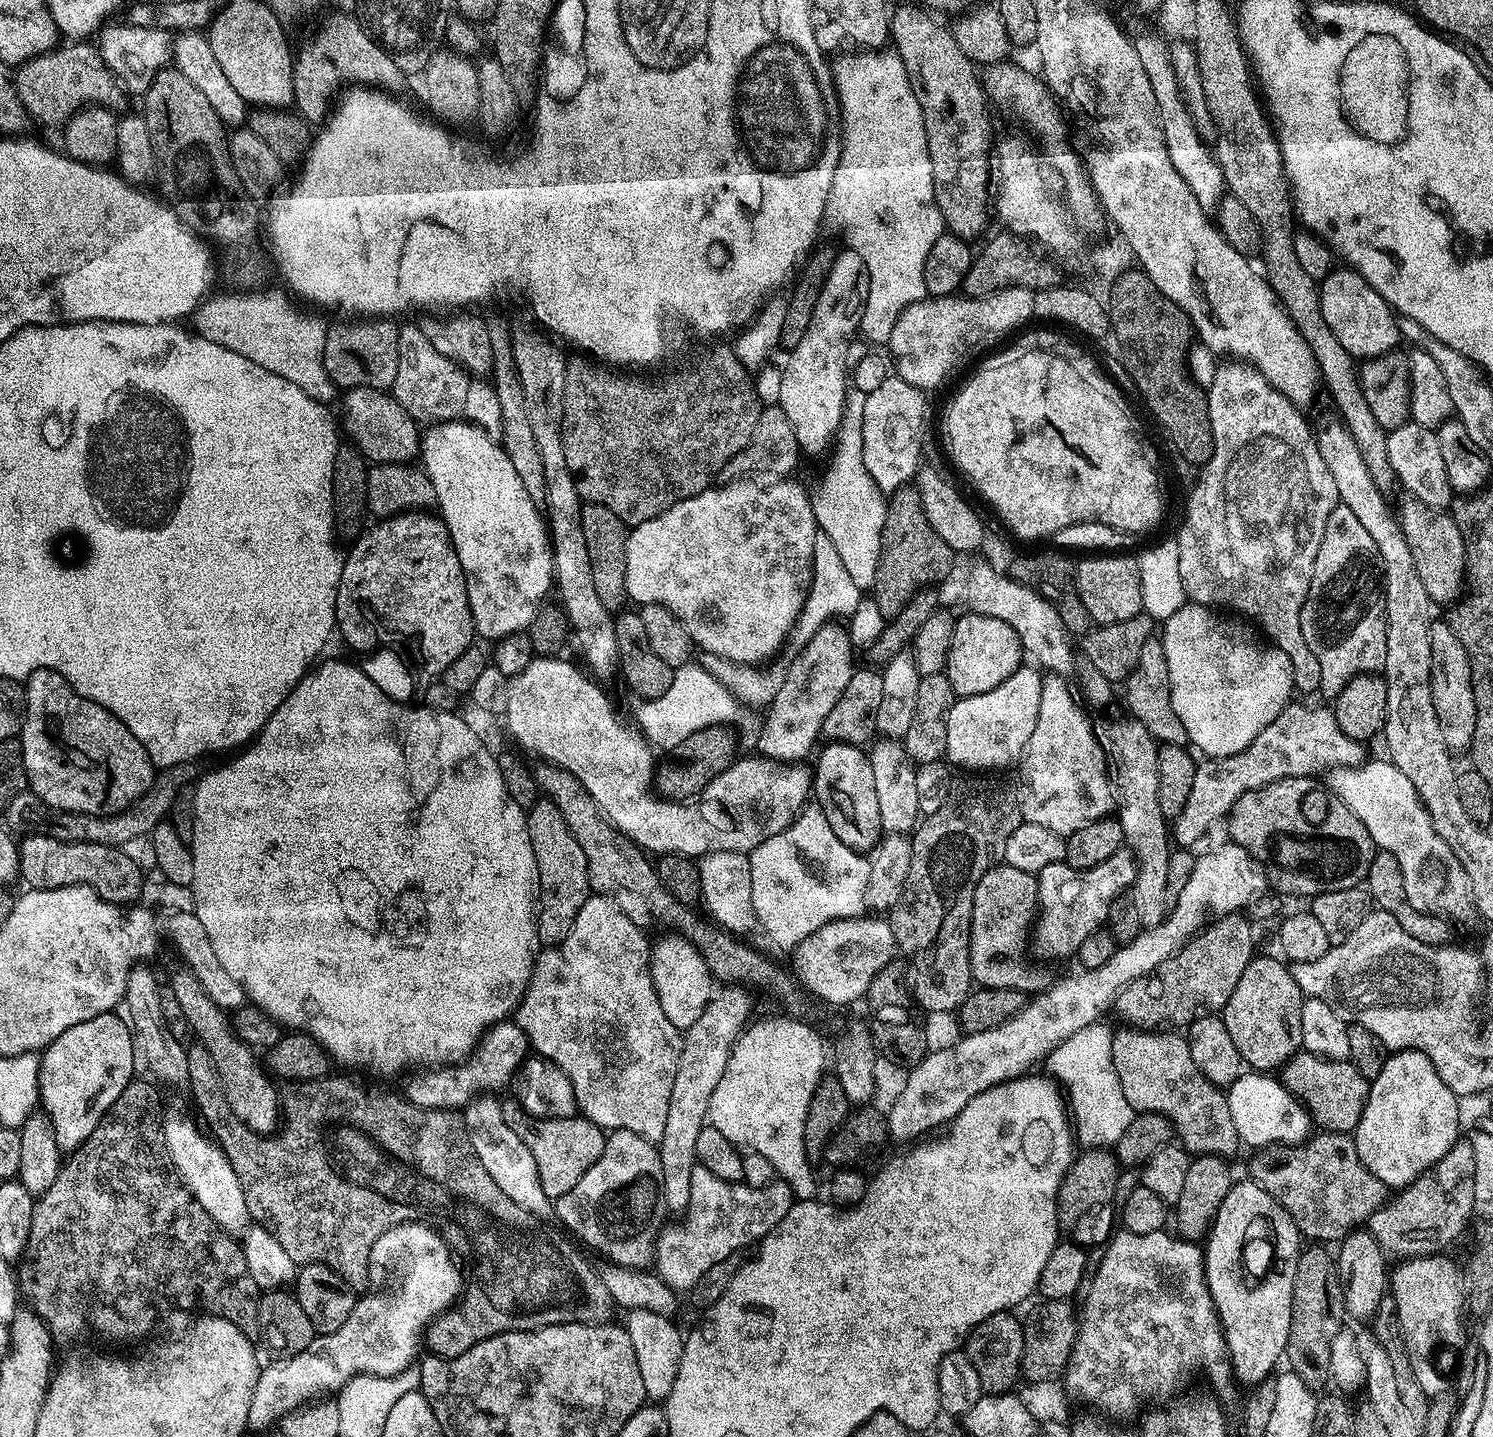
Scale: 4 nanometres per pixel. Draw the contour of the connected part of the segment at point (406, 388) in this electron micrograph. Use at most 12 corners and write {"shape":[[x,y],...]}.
{"shape":[[400,328],[391,393],[417,423],[464,416],[469,375]]}

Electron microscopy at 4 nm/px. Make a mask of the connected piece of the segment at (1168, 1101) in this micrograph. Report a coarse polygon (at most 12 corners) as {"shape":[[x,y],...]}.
{"shape":[[1125,1026],[1112,1061],[1133,1113],[1189,1153],[1242,1148],[1223,1087],[1176,1030]]}

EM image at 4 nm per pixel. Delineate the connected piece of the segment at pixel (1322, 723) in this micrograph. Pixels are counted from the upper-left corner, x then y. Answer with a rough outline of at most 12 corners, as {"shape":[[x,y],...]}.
{"shape":[[1287,704],[1246,750],[1197,763],[1174,818],[1196,846],[1250,790],[1366,760],[1331,707]]}

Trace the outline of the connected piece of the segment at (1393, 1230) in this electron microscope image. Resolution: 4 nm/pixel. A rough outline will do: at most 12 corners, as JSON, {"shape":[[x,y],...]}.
{"shape":[[1474,1146],[1436,1167],[1368,1220],[1396,1258],[1443,1253],[1477,1207]]}

